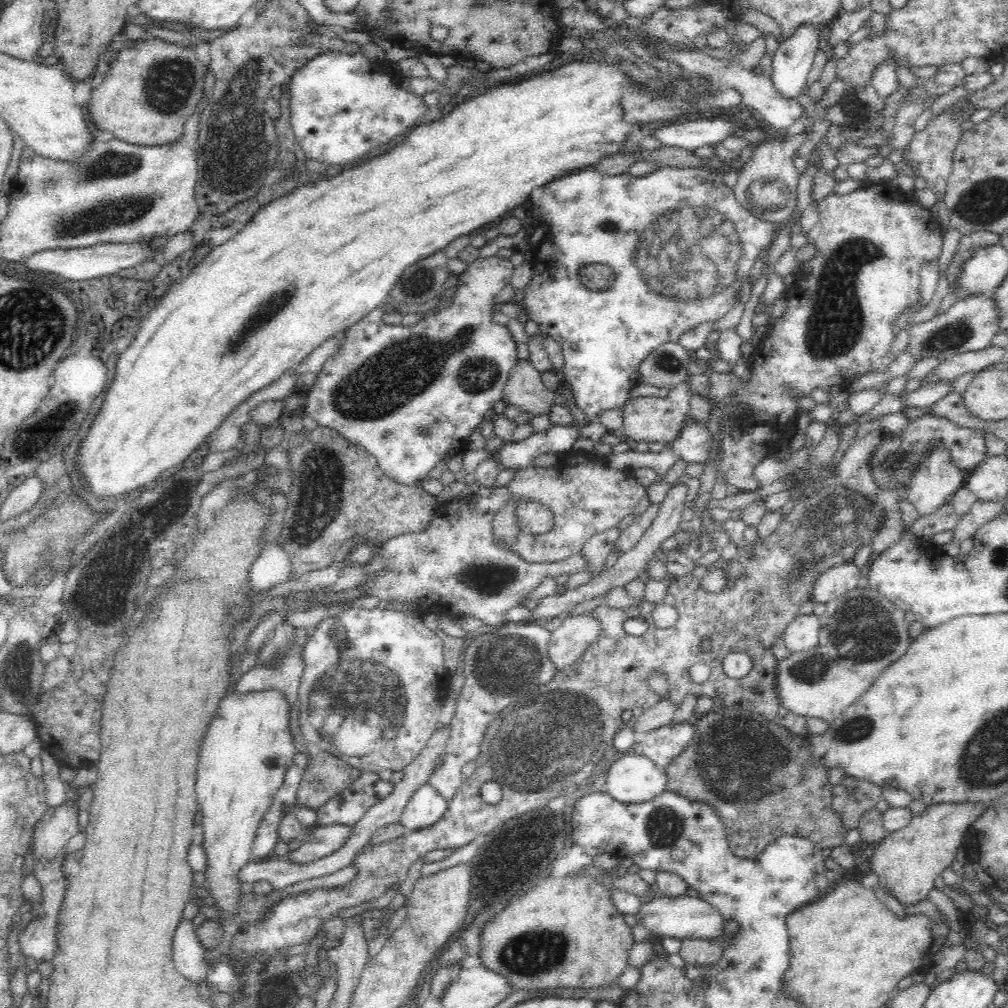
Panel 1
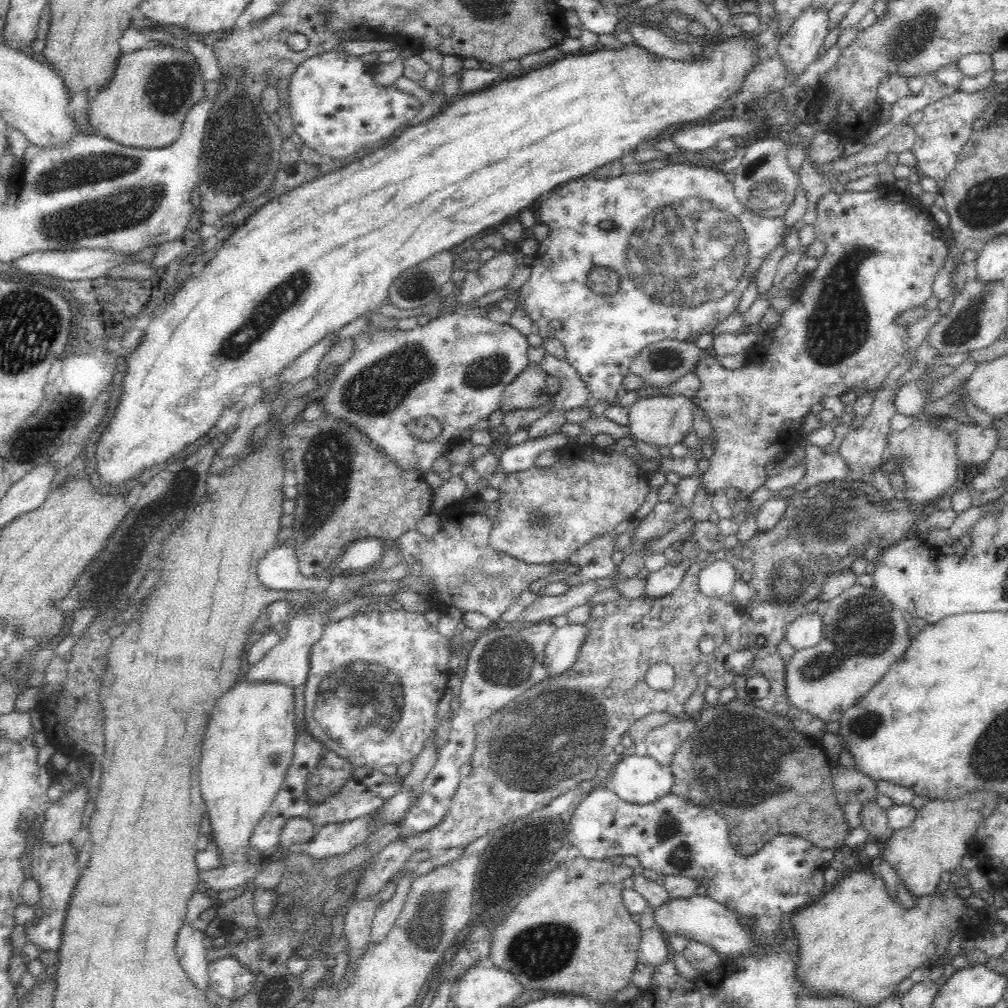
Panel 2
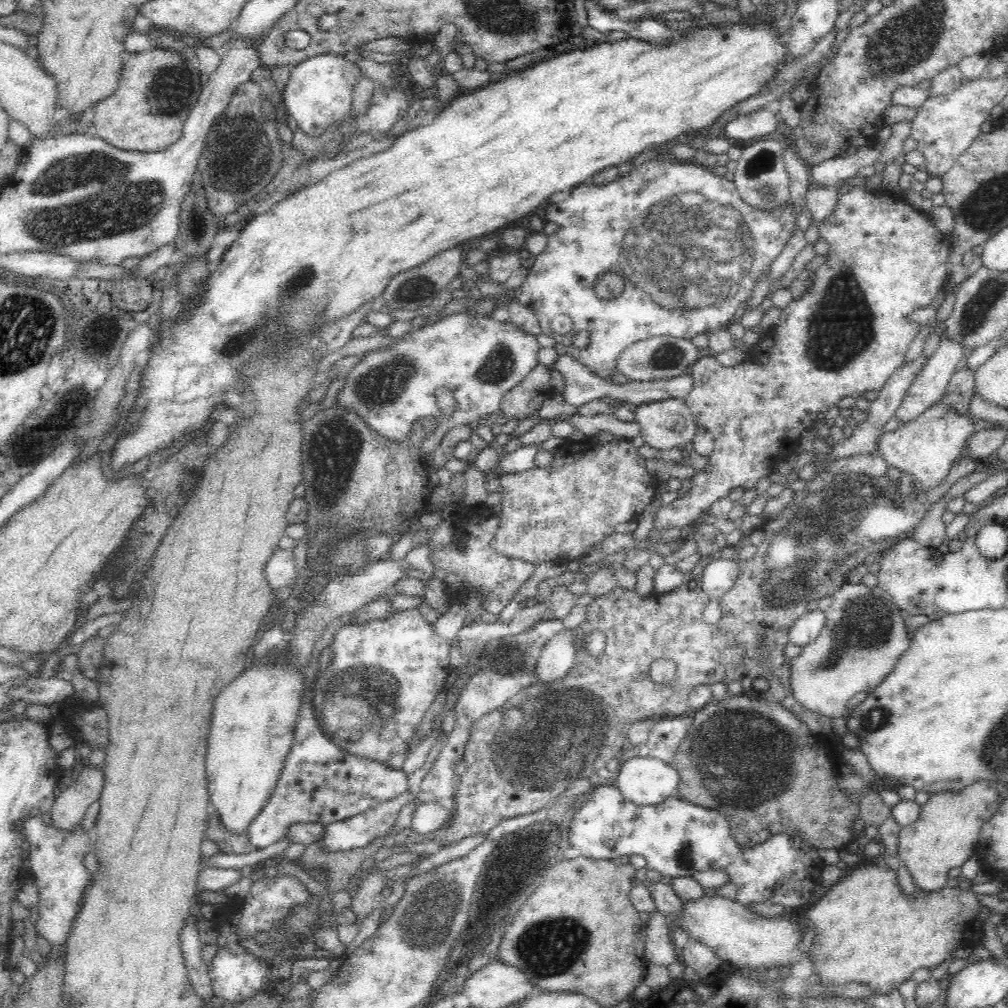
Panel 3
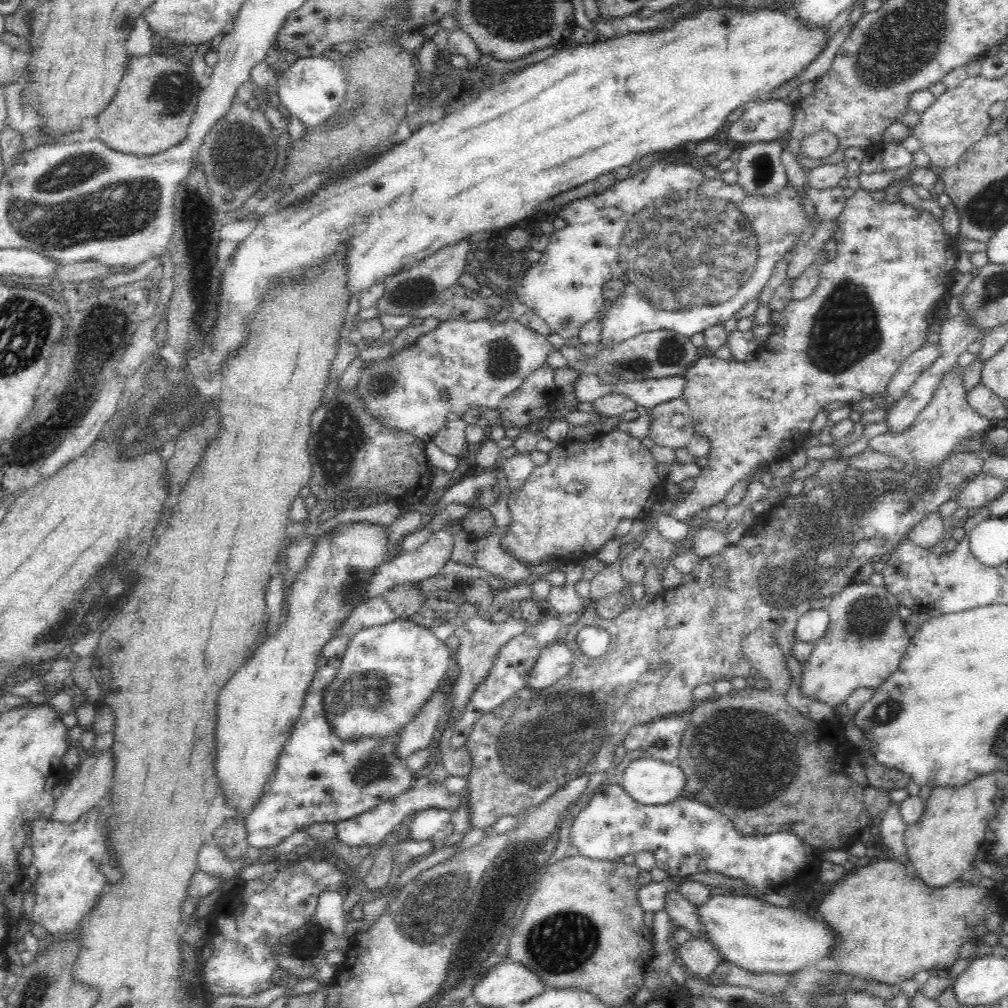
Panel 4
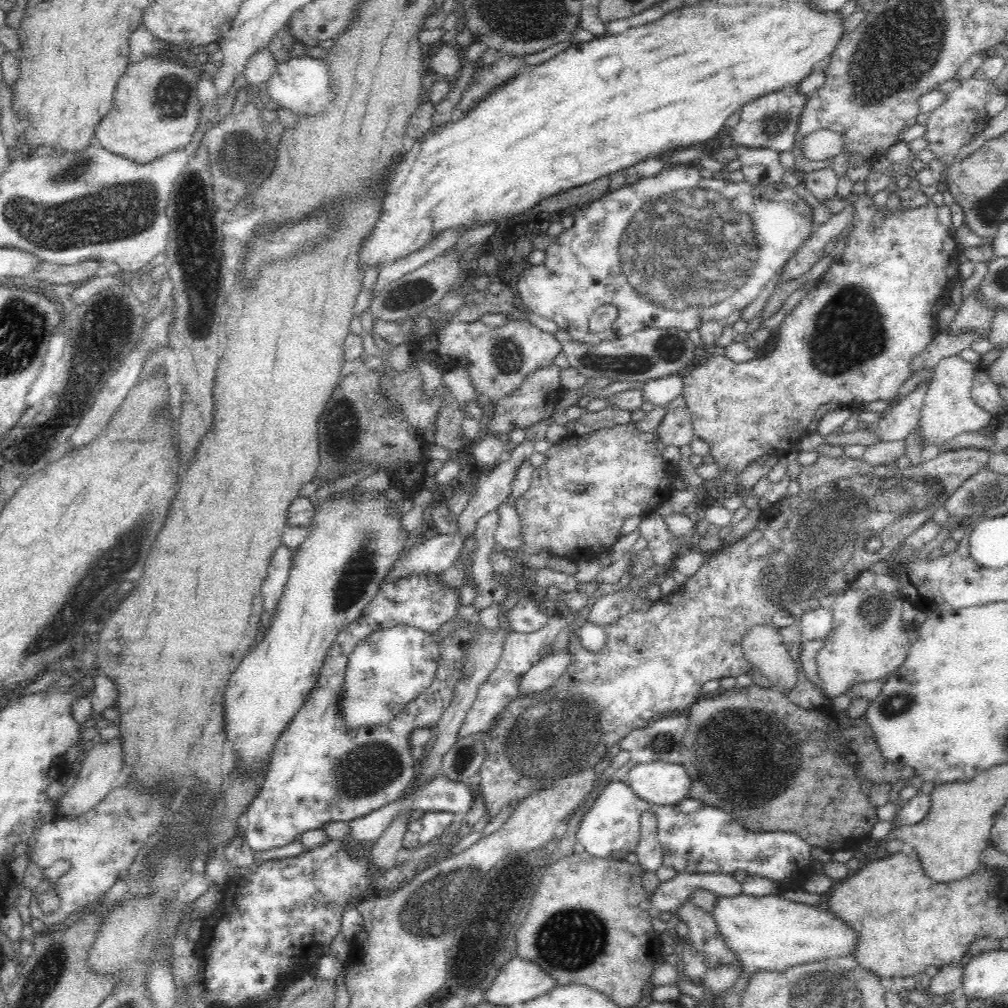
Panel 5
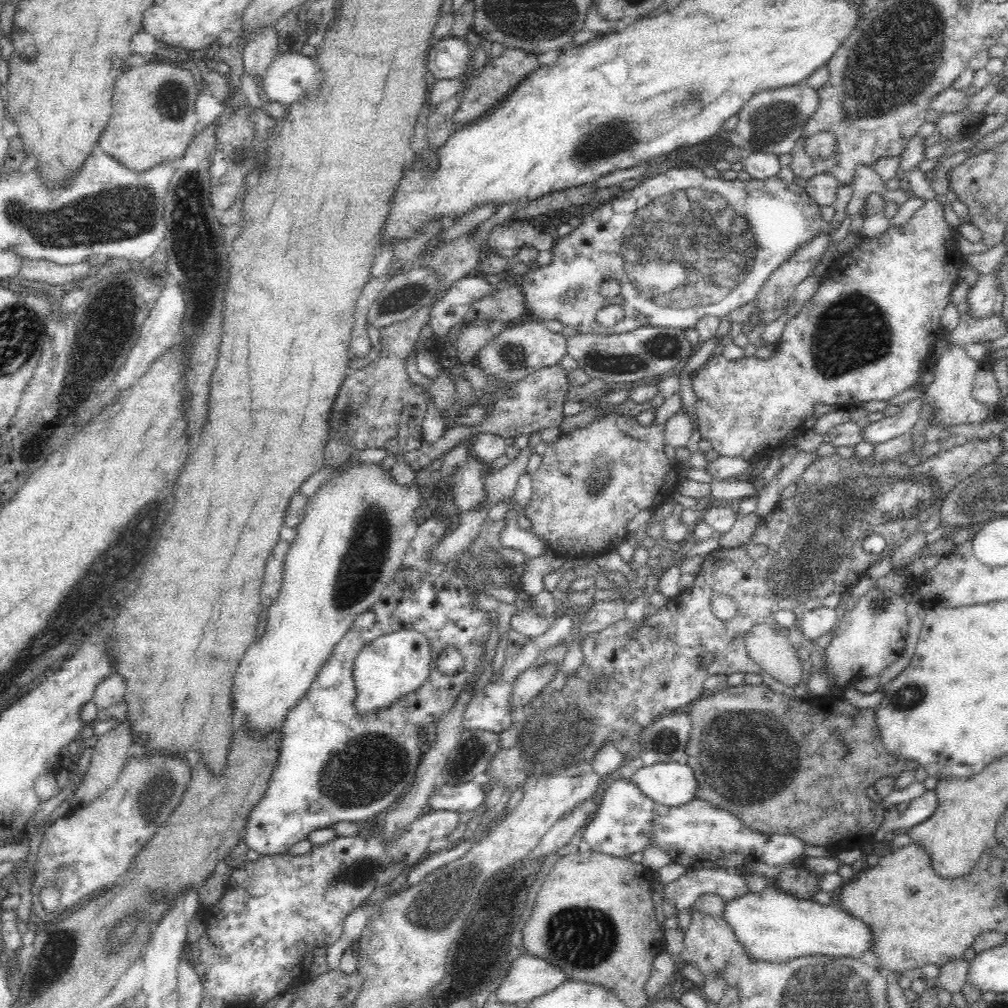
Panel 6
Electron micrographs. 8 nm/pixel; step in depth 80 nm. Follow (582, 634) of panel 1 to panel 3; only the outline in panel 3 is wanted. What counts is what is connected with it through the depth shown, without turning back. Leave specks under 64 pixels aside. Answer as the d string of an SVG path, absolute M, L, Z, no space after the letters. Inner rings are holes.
M575 628L556 632L544 645L536 665L538 682L552 683L563 678L576 662Z

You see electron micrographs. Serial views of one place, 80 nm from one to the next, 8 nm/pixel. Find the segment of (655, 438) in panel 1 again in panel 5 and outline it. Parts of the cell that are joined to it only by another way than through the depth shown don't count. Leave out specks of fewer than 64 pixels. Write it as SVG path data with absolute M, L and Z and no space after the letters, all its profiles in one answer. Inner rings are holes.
M680 395L672 402L664 404L664 418L658 422L654 435L665 445L682 447L690 444L690 440L695 437L691 412L686 404L685 398Z

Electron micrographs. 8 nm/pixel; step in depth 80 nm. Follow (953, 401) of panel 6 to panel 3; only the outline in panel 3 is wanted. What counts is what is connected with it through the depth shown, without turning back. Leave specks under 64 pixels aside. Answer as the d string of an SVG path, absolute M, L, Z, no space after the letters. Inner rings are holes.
M938 401L898 429L884 431L877 440L878 450L888 466L910 474L914 491L929 491L948 476L952 465L962 456L966 438L972 436L976 430L977 427L968 416L957 414L954 409L946 408Z

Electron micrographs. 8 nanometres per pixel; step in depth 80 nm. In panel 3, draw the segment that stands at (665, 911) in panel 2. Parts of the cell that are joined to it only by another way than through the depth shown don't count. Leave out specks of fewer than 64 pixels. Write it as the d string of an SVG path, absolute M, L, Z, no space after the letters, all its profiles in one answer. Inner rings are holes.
M702 895L694 900L684 900L682 914L669 919L672 929L680 928L688 938L702 942L716 951L720 961L728 960L742 968L771 968L776 966L792 966L808 956L802 950L802 928L794 922L792 916L764 918L744 908L744 904L720 897L718 895Z

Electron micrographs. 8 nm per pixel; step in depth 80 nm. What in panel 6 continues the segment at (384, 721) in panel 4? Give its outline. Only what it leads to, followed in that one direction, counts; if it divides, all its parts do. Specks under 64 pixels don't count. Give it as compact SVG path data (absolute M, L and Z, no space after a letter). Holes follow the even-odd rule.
M413 630L388 632L367 643L356 655L354 664L356 710L372 713L373 710L387 709L398 699L416 692L428 680L435 657L426 636Z

